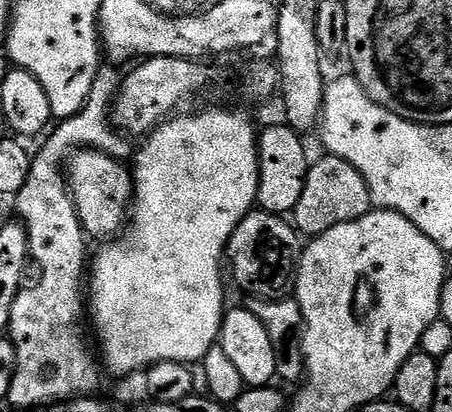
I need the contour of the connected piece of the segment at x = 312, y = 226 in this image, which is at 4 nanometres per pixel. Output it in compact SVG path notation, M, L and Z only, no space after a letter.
M322 157L308 165L305 192L301 192L301 200L297 200L293 211L293 225L303 236L324 234L329 232L329 228L337 228L337 224L349 224L373 209L371 193L361 172L340 158Z

